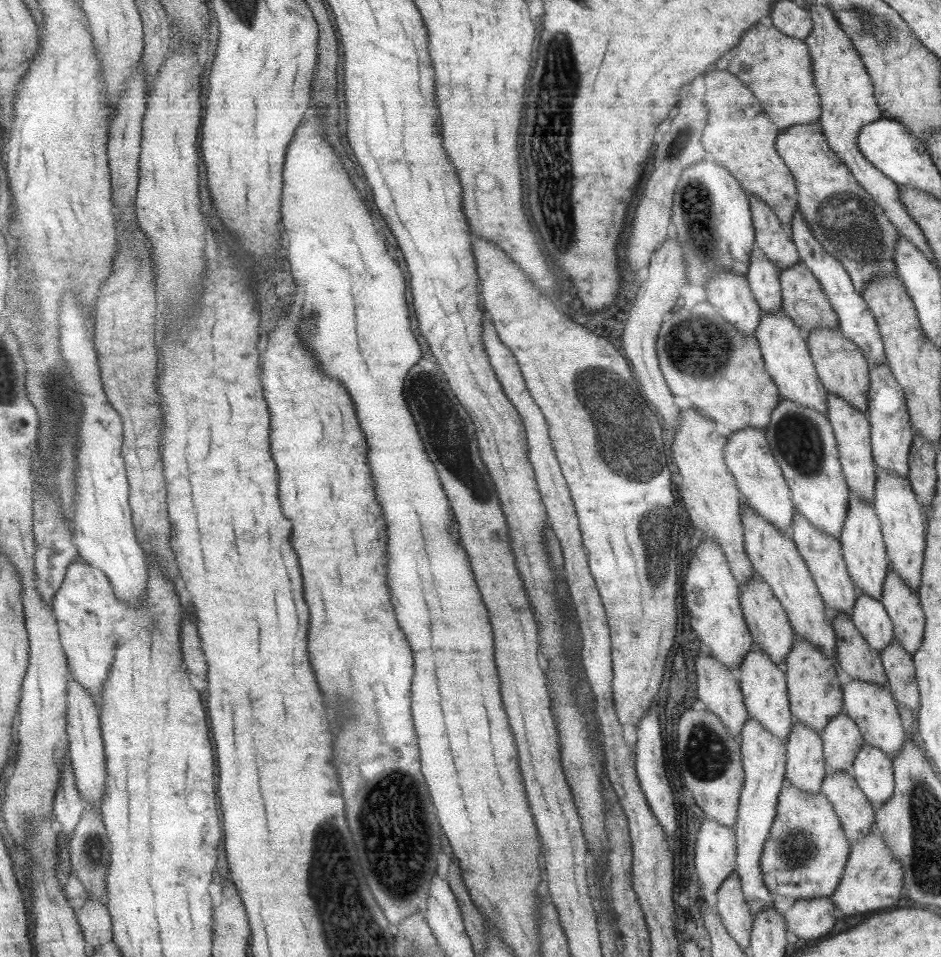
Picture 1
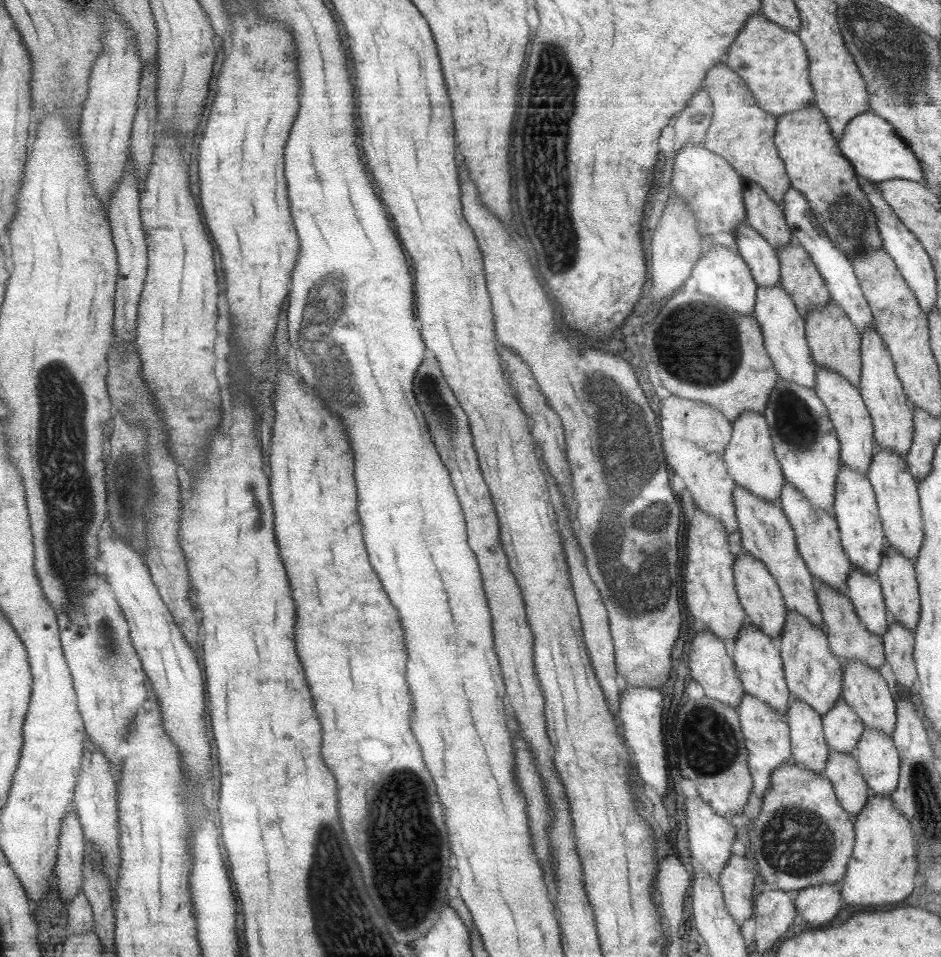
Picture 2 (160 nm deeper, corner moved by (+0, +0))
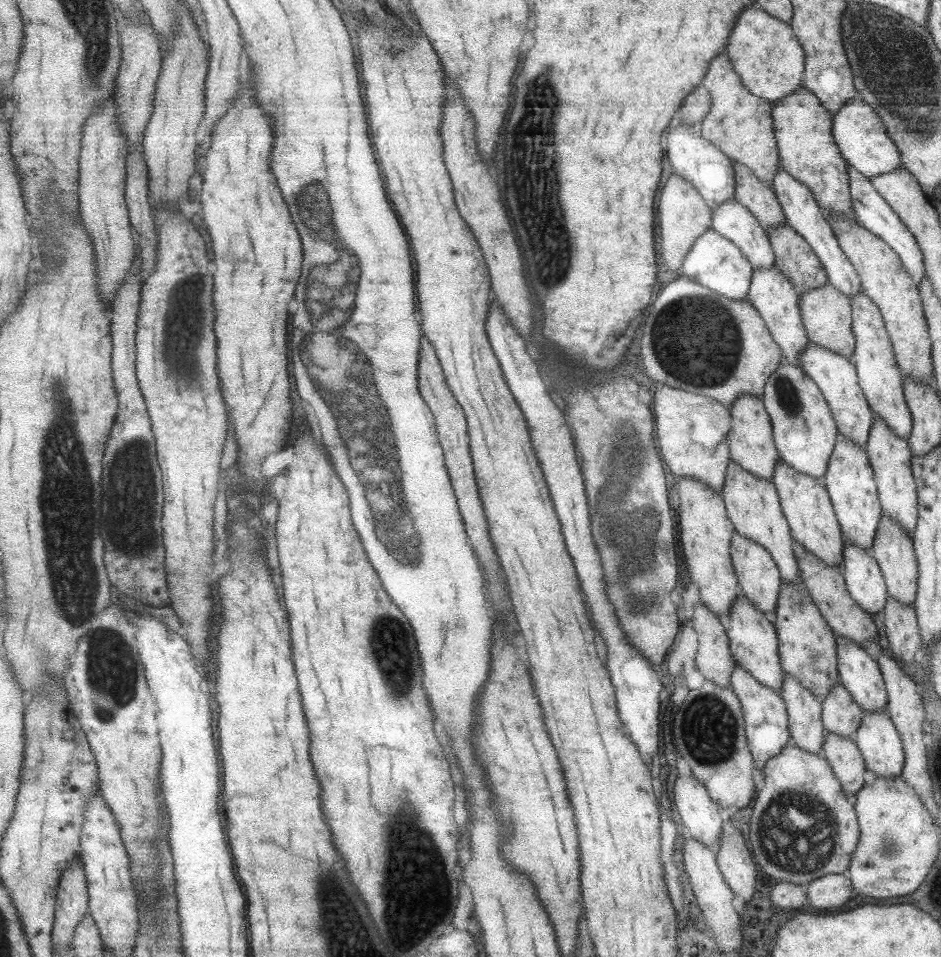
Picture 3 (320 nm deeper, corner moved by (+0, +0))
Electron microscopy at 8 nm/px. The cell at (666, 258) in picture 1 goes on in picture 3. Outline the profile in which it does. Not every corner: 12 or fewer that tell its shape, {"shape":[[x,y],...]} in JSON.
{"shape":[[677,174],[657,206],[659,256],[679,272],[685,255],[710,228],[697,190]]}

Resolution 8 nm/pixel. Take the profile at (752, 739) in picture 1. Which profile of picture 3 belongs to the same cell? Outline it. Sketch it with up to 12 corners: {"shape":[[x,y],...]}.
{"shape":[[735,665],[739,700],[755,768],[790,740],[778,692]]}

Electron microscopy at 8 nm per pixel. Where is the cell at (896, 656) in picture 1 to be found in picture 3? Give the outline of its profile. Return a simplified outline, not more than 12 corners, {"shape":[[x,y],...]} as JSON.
{"shape":[[888,596],[882,611],[888,653],[915,662],[921,638],[914,605]]}

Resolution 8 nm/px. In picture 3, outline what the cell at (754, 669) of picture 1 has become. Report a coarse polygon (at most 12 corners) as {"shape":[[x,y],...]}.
{"shape":[[741,594],[721,624],[734,664],[779,692],[771,617]]}

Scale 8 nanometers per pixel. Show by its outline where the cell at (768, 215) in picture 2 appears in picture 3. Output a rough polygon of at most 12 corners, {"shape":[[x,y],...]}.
{"shape":[[732,162],[734,199],[766,229],[786,223],[776,194]]}

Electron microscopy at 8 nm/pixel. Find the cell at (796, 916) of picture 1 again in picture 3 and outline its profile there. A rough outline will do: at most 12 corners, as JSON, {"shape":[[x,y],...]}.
{"shape":[[847,873],[824,874],[806,889],[817,910],[843,906],[851,894]]}

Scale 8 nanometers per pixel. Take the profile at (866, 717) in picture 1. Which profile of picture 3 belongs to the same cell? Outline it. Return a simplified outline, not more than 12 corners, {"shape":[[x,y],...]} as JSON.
{"shape":[[836,637],[840,683],[863,712],[885,711],[877,662]]}

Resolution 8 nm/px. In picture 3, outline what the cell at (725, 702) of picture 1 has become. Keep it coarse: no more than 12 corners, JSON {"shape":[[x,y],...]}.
{"shape":[[698,601],[696,669],[719,688],[735,664],[717,615]]}

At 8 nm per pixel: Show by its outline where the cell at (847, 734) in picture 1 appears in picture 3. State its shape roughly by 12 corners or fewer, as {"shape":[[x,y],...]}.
{"shape":[[839,682],[821,700],[825,731],[853,737],[864,712]]}

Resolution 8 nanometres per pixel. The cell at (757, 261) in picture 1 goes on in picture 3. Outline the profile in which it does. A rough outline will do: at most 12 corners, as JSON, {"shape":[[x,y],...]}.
{"shape":[[734,198],[711,214],[710,228],[752,267],[774,254],[764,228]]}

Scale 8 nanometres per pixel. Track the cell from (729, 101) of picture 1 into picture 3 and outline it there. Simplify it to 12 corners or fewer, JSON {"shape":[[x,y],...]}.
{"shape":[[726,51],[700,84],[696,127],[770,186],[780,165],[771,104],[741,84]]}

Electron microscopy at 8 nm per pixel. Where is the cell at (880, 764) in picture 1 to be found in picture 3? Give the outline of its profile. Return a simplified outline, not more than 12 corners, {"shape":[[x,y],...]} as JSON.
{"shape":[[886,710],[864,712],[853,739],[877,777],[902,772],[903,745]]}

